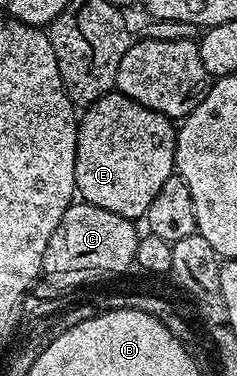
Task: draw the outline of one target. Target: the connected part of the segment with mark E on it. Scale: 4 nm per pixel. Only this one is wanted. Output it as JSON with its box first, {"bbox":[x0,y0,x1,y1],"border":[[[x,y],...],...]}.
{"bbox":[74,93,178,218],"border":[[[123,93],[104,94],[96,103],[85,106],[78,123],[74,172],[77,196],[85,204],[112,211],[112,215],[145,218],[160,187],[175,176],[177,142],[178,131],[171,118],[128,99]]]}

